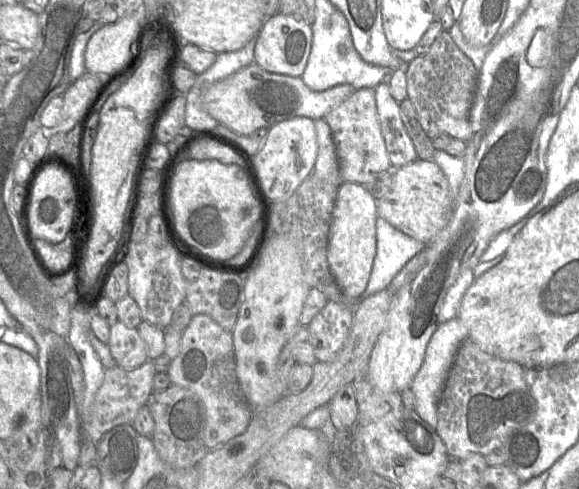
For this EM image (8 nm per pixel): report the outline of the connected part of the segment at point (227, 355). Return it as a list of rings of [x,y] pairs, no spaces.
[[[193,315],[188,326],[182,332],[179,354],[171,361],[167,374],[172,385],[190,389],[202,401],[206,412],[203,442],[208,450],[225,444],[246,430],[253,417],[253,411],[246,401],[238,381],[232,332],[223,329],[207,315]]]

